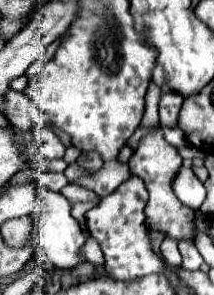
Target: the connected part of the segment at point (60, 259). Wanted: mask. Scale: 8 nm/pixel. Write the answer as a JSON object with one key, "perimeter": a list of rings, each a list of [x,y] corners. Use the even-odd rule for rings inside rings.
{"perimeter":[[[40,187],[36,195],[42,203],[42,215],[46,217],[46,225],[42,229],[42,247],[50,261],[62,269],[82,263],[82,259],[78,259],[78,247],[82,247],[86,237],[70,213],[72,203],[48,187]]]}

